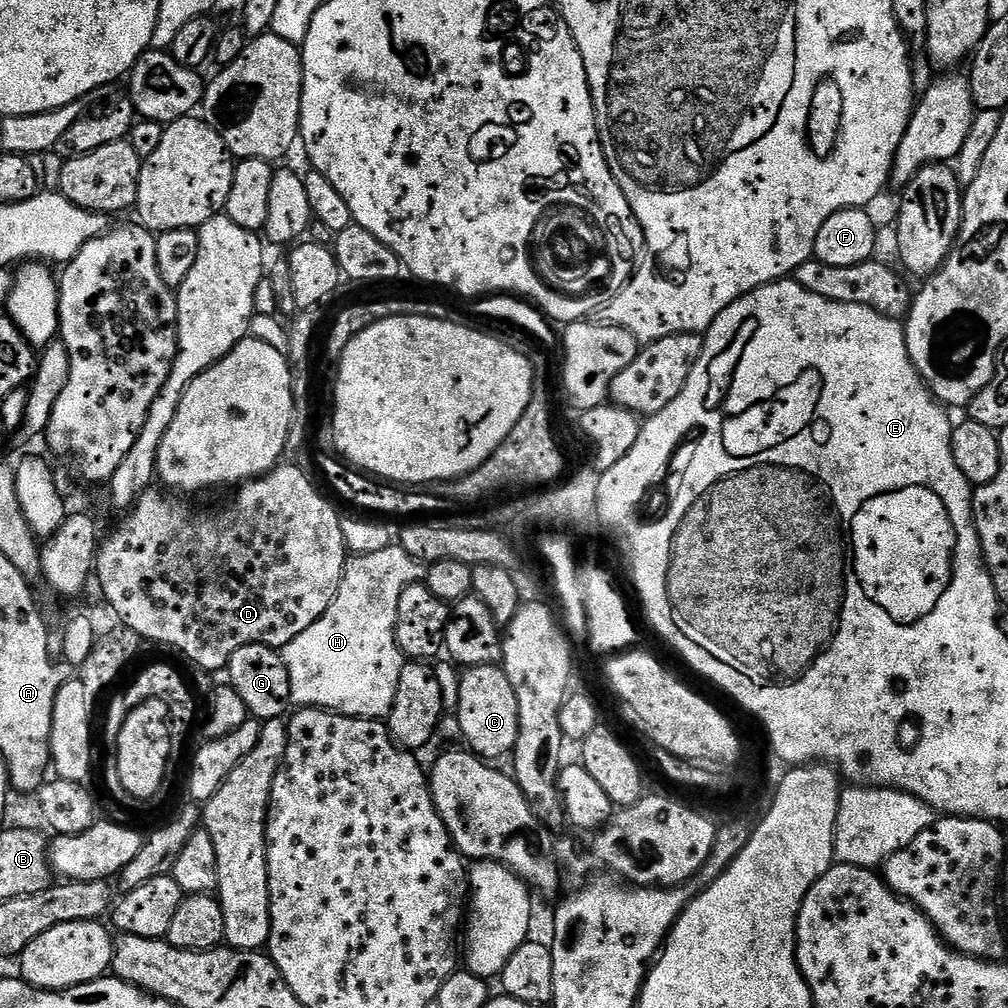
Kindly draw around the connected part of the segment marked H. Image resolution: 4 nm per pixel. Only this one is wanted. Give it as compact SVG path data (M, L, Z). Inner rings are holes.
M393 546L384 550L374 550L372 554L362 554L361 556L352 554L344 563L344 577L338 586L338 594L334 602L330 602L330 610L322 614L318 622L310 626L310 630L302 630L298 638L291 640L282 649L282 655L286 662L286 670L290 670L290 694L293 705L305 708L327 708L329 712L340 712L343 716L361 716L364 720L380 720L387 717L388 712L394 706L394 694L398 694L398 678L402 674L406 657L401 652L396 641L396 619L398 618L398 598L402 598L402 590L411 584L419 584L428 579L428 565L416 560L406 550L399 546Z

